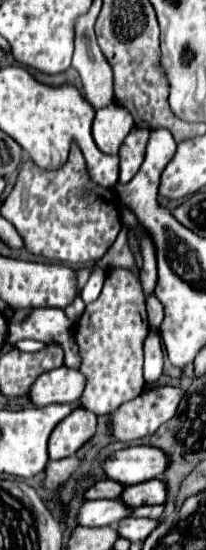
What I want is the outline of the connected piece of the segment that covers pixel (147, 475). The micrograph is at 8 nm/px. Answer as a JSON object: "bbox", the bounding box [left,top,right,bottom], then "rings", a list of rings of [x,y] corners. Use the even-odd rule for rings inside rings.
{"bbox":[102,446,168,486],"rings":[[[132,446],[112,452],[102,462],[102,468],[110,480],[130,486],[158,478],[164,472],[166,464],[168,456],[162,450],[150,446]]]}

